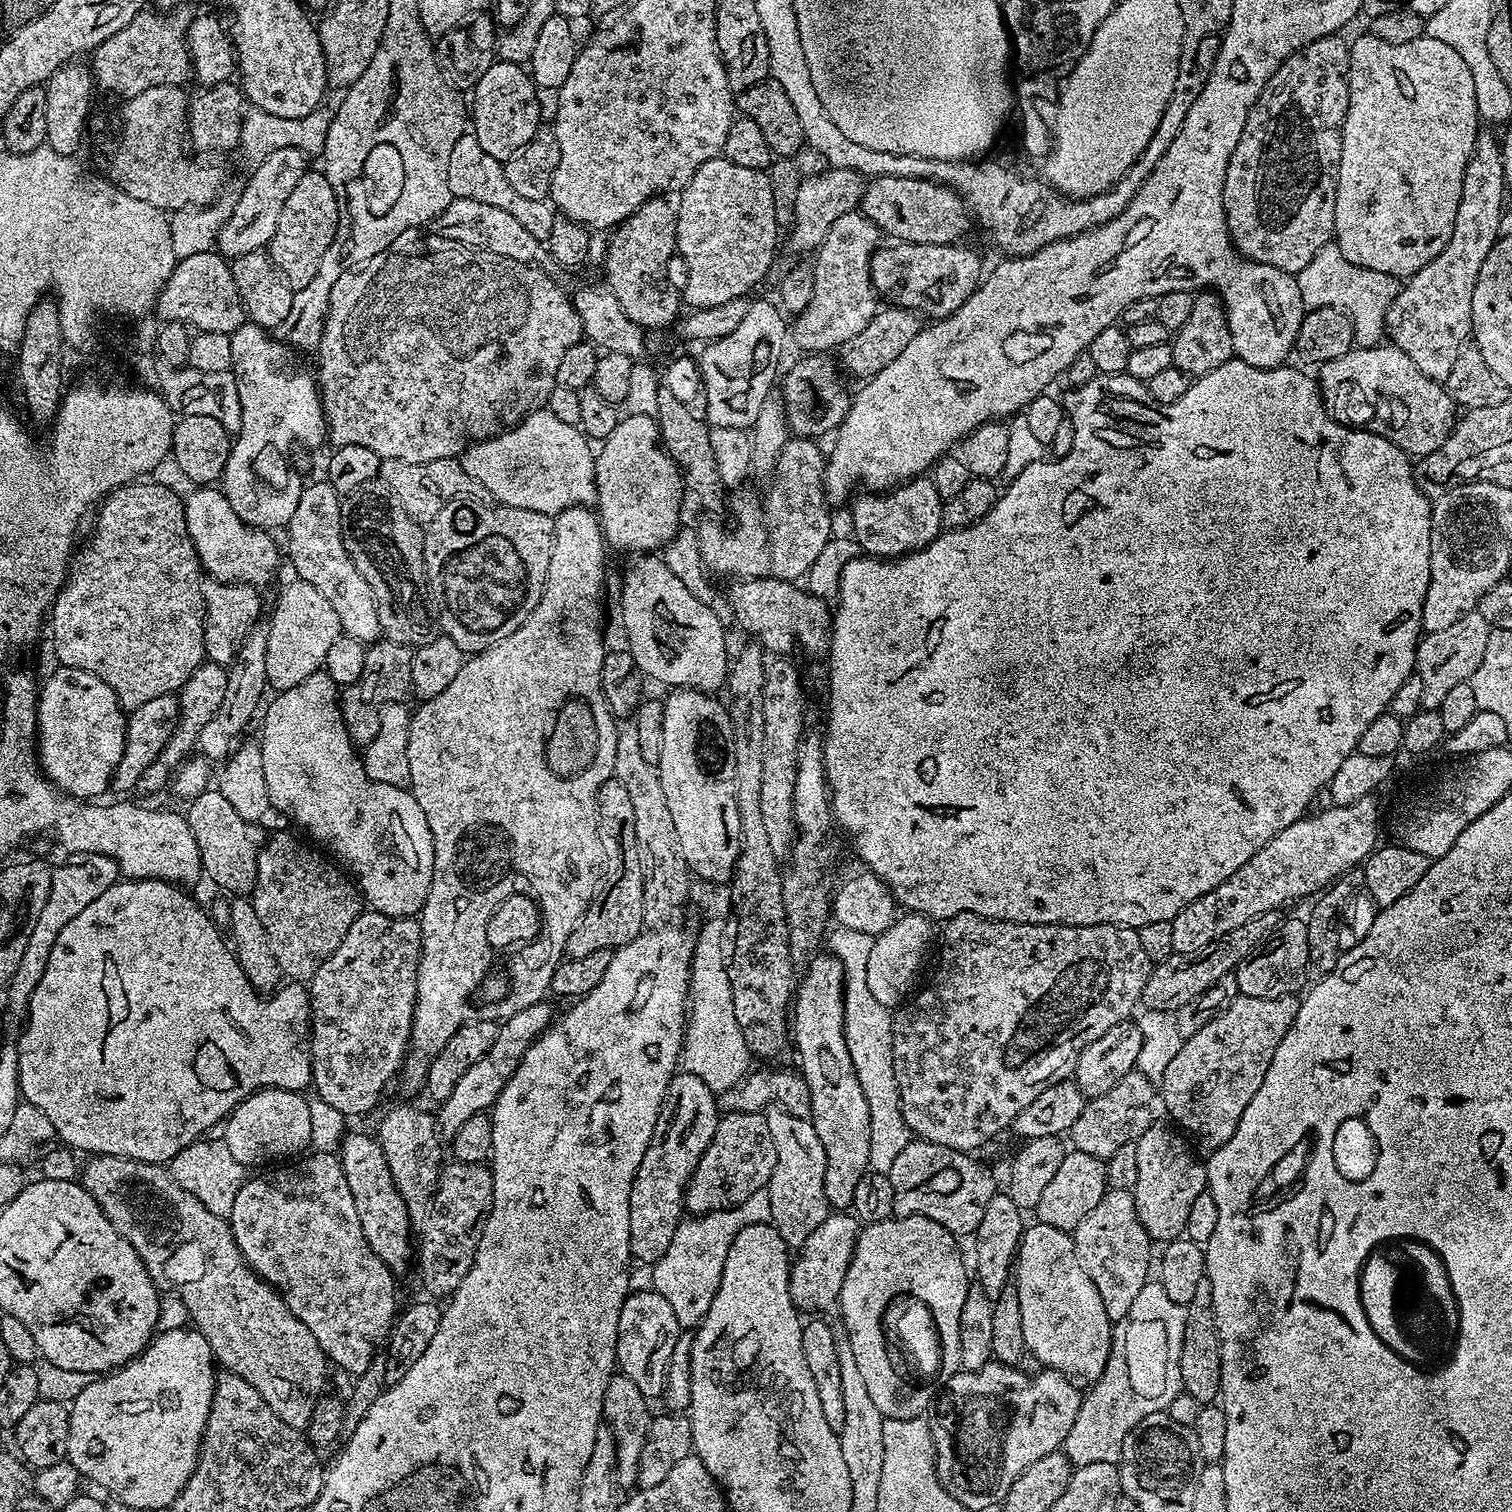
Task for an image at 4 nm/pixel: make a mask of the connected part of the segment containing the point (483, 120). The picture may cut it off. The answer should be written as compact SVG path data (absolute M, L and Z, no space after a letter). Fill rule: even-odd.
M497 59L471 89L470 95L470 128L490 158L501 162L508 160L522 150L542 126L540 100L536 97L538 89L521 65Z

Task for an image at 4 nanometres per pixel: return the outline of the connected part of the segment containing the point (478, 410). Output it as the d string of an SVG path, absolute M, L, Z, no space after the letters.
M416 230L409 231L389 246L387 252L370 258L368 263L345 272L328 295L328 317L324 319L324 332L320 335L320 376L318 391L324 408L326 432L332 435L336 446L366 446L374 450L381 460L401 460L403 464L434 462L438 458L456 458L481 440L492 440L517 428L530 414L541 411L547 405L552 391L556 389L558 366L575 344L581 343L584 328L573 301L564 297L560 288L555 288L540 276L531 276L529 269L493 258L474 248L467 248L459 239L443 240L436 236L419 236Z

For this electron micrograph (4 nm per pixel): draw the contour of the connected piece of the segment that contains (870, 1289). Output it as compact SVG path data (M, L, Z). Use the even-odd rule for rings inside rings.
M925 1216L889 1218L859 1229L852 1261L842 1282L838 1309L844 1319L843 1335L854 1354L858 1374L862 1374L862 1382L866 1382L870 1402L874 1402L880 1415L887 1419L915 1420L932 1400L933 1381L925 1373L921 1373L921 1383L908 1380L900 1384L900 1380L896 1380L896 1372L892 1372L892 1368L900 1368L904 1360L895 1356L891 1343L884 1344L884 1328L892 1328L894 1322L889 1316L882 1316L882 1310L891 1308L898 1294L912 1296L916 1304L924 1304L924 1308L928 1308L928 1312L923 1314L936 1332L935 1364L949 1374L960 1368L958 1328L955 1324L962 1318L962 1302L966 1300L970 1276L964 1273L964 1260L955 1243L957 1241L951 1232Z

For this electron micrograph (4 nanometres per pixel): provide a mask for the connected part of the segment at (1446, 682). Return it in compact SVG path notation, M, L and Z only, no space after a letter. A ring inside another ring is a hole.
M1473 610L1458 618L1443 630L1427 633L1416 646L1415 675L1420 677L1420 706L1424 710L1438 710L1446 693L1459 684L1471 681L1482 662L1482 654L1486 654L1486 642L1492 629L1486 618L1478 610Z

